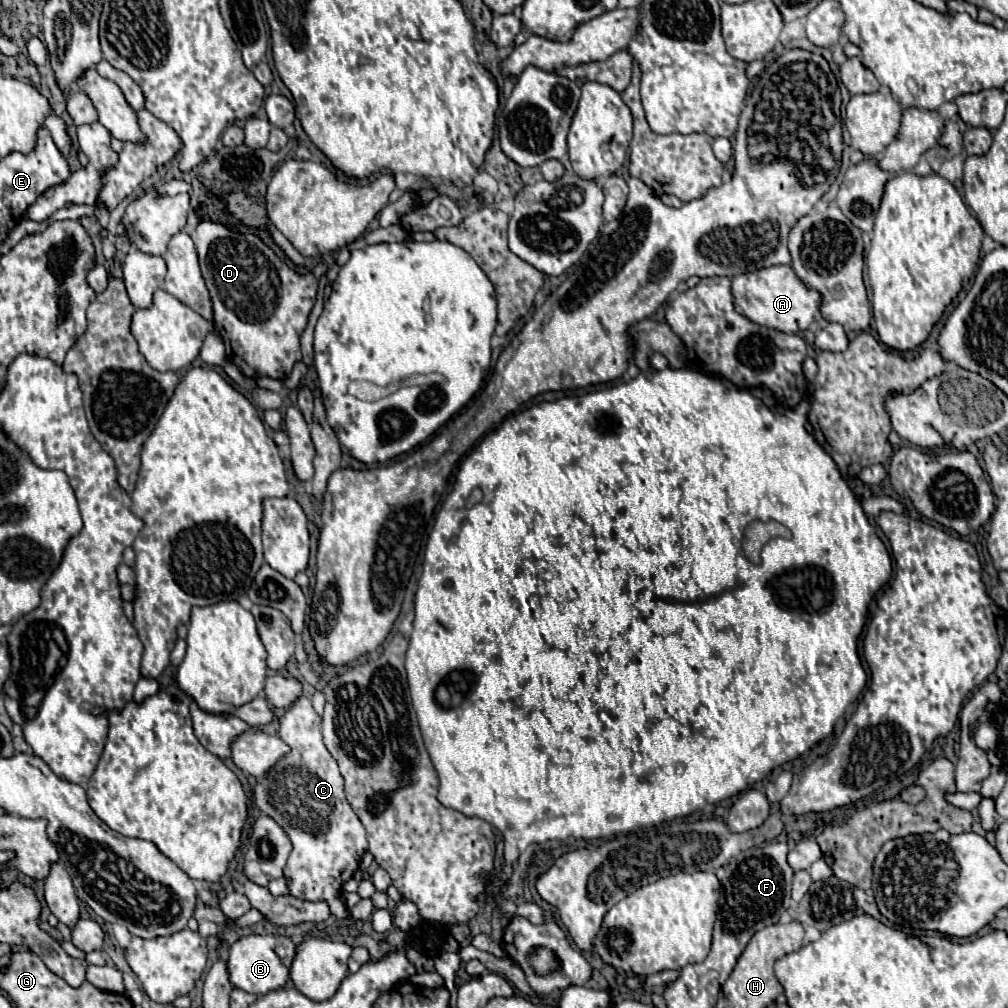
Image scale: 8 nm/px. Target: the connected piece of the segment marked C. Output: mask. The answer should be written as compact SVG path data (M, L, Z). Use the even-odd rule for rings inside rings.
M300 697L280 717L280 737L292 749L264 779L254 787L254 803L272 817L292 839L292 853L284 875L290 877L290 895L308 901L324 899L332 915L344 919L346 905L338 895L342 883L352 879L360 867L360 857L368 851L366 831L344 797L344 777L336 759L324 745L320 731L322 717L314 711L312 701Z

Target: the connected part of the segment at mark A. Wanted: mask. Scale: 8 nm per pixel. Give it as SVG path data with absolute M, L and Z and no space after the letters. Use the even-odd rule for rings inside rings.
M774 265L732 277L732 297L744 317L784 333L798 333L808 329L820 305L820 295L812 289L806 289L788 265Z

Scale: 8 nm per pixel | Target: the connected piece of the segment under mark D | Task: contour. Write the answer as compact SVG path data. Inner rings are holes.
M200 221L194 237L194 245L200 257L200 269L210 289L210 297L214 303L214 327L230 343L230 351L226 351L228 361L232 361L244 375L248 377L272 377L272 379L288 379L292 367L302 361L300 353L300 337L308 323L308 315L314 307L318 279L326 273L326 263L318 269L298 275L292 271L276 253L262 243L248 229L228 229L220 223Z

